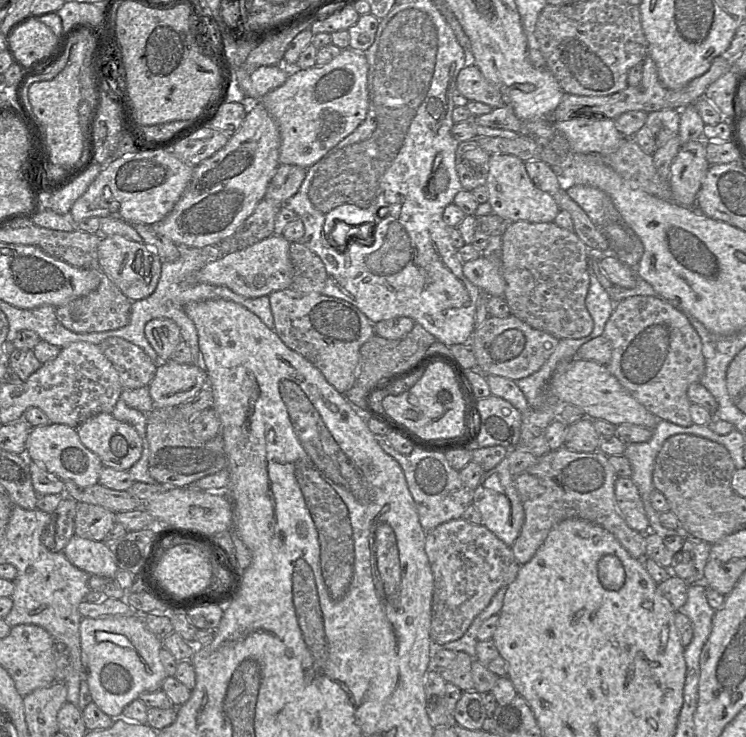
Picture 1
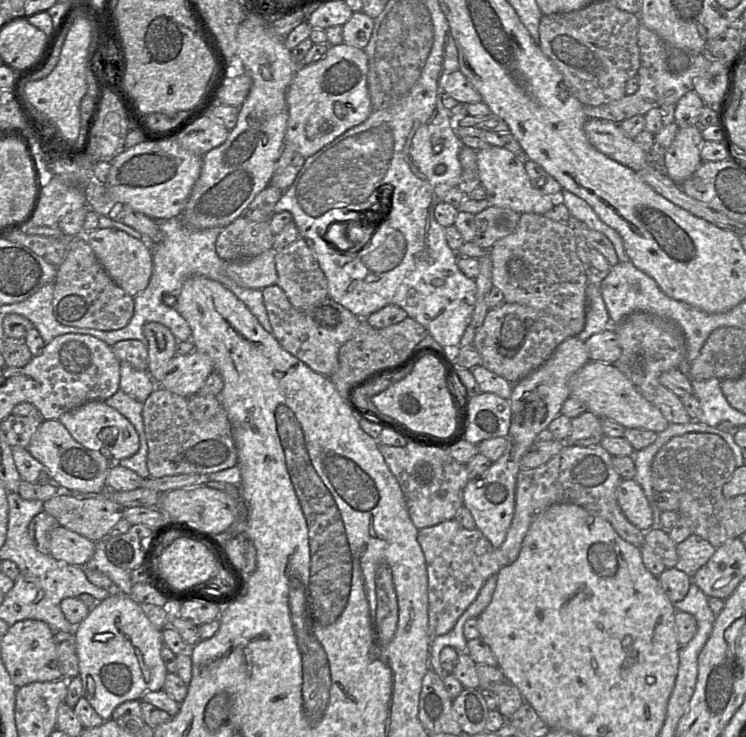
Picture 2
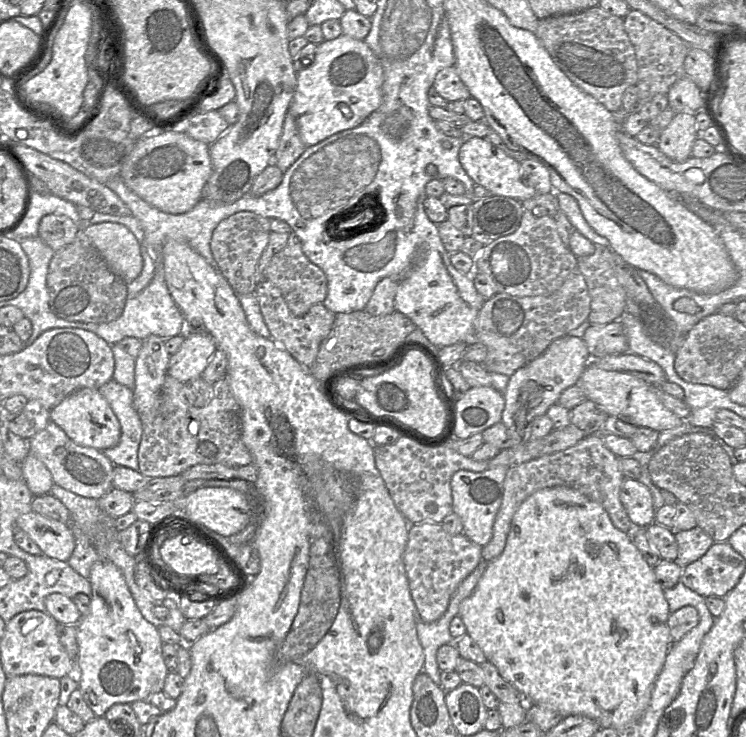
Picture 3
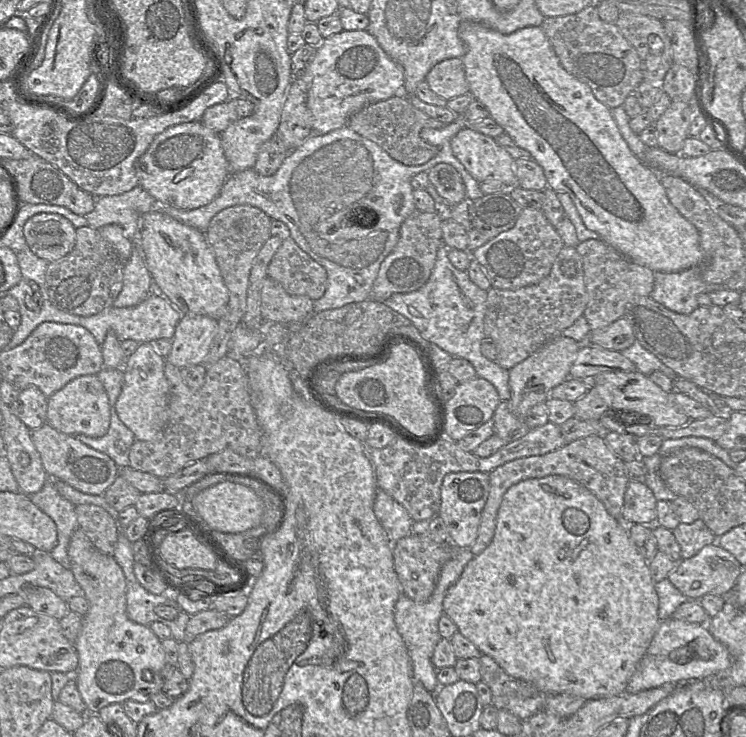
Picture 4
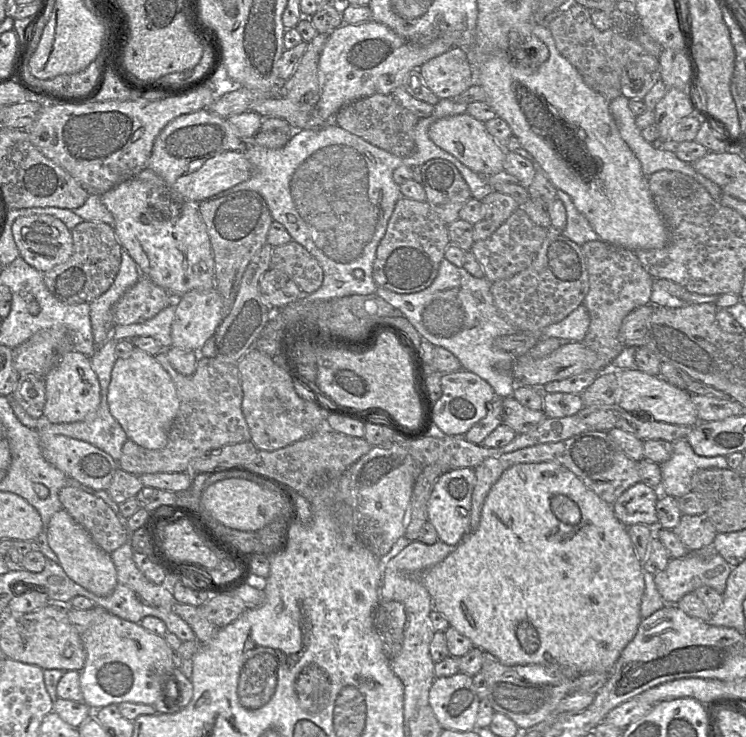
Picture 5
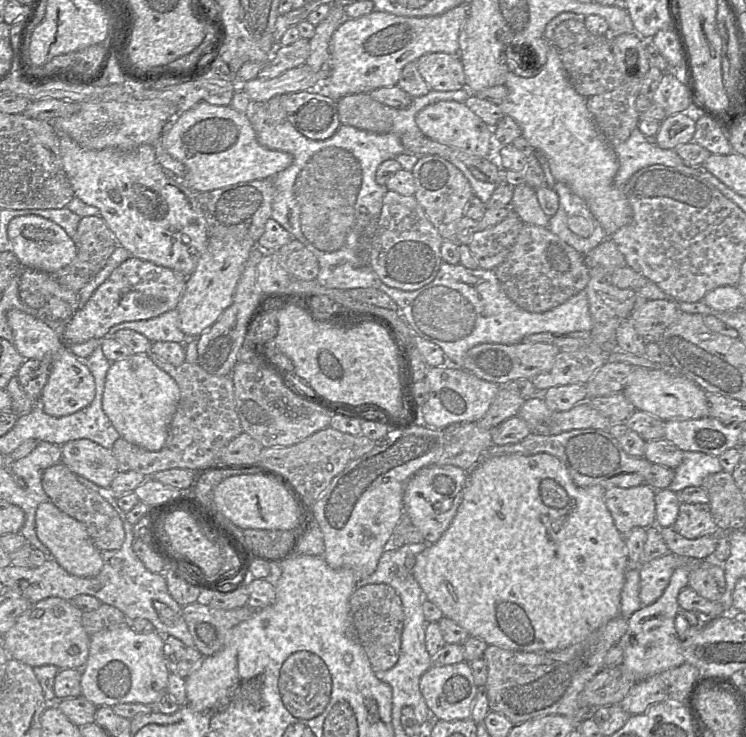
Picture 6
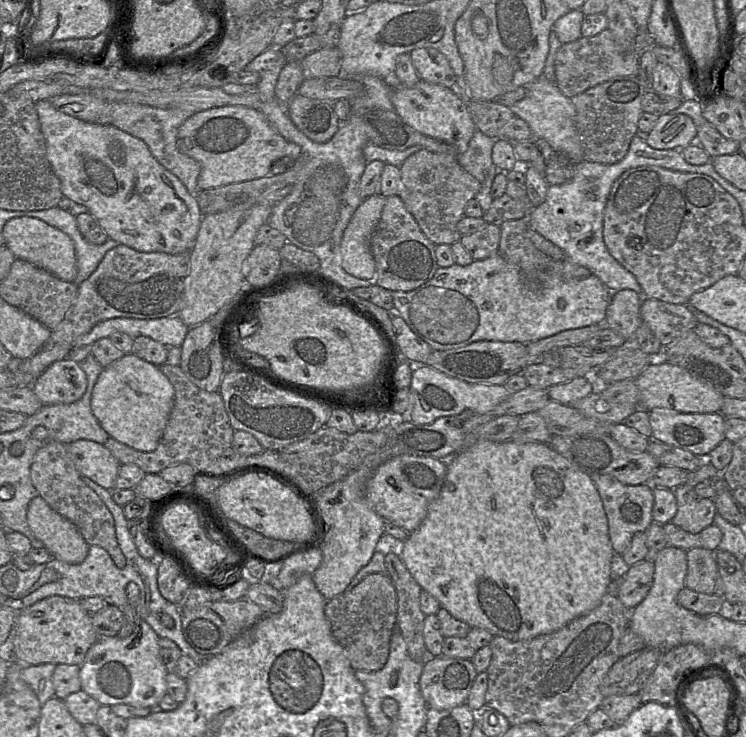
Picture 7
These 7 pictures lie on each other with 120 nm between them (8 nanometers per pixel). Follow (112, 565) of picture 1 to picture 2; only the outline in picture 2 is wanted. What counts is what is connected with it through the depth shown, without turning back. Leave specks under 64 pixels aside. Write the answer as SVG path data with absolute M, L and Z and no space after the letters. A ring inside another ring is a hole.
M61 525L50 532L49 555L74 566L84 566L93 556L95 542Z

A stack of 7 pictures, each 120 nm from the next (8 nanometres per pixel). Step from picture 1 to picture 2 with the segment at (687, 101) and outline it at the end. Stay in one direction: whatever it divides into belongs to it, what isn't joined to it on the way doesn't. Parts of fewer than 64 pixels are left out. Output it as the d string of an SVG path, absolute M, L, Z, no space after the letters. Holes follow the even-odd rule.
M640 23L637 33L640 51L640 66L637 72L639 87L632 95L600 106L585 106L585 114L589 118L598 118L620 123L634 115L645 115L649 110L665 104L675 105L687 92L694 90L693 80L703 75L710 64L711 58L704 52L690 55L690 64L684 71L674 73L668 68L669 45L655 32Z

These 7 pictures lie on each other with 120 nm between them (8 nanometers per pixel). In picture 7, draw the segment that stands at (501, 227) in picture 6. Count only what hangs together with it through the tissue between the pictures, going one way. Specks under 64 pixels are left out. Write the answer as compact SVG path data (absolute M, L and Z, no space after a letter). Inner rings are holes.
M486 223L480 230L462 235L459 241L474 260L483 260L498 253L500 234L500 225Z

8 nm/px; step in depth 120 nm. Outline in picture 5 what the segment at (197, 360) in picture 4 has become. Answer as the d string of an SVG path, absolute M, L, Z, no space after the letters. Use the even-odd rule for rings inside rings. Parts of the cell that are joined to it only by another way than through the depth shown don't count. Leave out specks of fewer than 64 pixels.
M213 288L192 290L175 299L172 346L197 351L215 334L223 319L223 301Z

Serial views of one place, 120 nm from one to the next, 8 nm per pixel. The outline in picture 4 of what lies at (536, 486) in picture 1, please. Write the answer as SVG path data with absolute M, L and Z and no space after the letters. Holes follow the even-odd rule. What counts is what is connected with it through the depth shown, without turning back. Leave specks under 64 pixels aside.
M591 435L543 455L527 456L506 462L489 473L489 495L481 513L477 538L469 547L475 556L482 553L493 539L497 512L505 492L520 481L550 475L565 476L578 482L603 503L612 517L622 520L624 494L629 483L625 462L610 450L603 435Z

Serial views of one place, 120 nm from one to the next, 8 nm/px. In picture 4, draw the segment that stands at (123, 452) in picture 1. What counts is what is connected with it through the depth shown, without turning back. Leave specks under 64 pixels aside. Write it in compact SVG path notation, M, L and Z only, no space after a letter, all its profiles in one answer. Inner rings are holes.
M84 375L71 380L49 396L47 402L47 423L59 432L97 438L104 436L109 429L109 400L97 375Z

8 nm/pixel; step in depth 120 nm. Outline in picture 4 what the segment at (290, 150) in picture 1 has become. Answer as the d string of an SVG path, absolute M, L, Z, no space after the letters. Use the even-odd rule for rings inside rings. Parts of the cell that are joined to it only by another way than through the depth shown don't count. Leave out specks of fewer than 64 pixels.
M343 30L340 33L334 34L331 37L324 39L319 46L314 46L316 52L312 60L306 66L306 86L307 86L307 106L312 114L312 131L313 134L326 134L330 131L339 129L341 127L347 126L349 118L364 108L367 105L372 103L387 100L393 96L407 97L402 95L402 88L404 85L404 71L400 65L394 62L381 48L377 40L367 31L345 31Z

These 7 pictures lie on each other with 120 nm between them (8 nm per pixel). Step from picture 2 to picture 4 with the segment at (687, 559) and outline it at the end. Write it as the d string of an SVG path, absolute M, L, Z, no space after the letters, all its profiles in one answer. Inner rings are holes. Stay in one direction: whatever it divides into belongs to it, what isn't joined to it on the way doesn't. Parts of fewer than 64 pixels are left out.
M697 519L691 524L680 522L672 532L680 546L681 560L693 557L703 547L717 541L716 536L701 519Z

